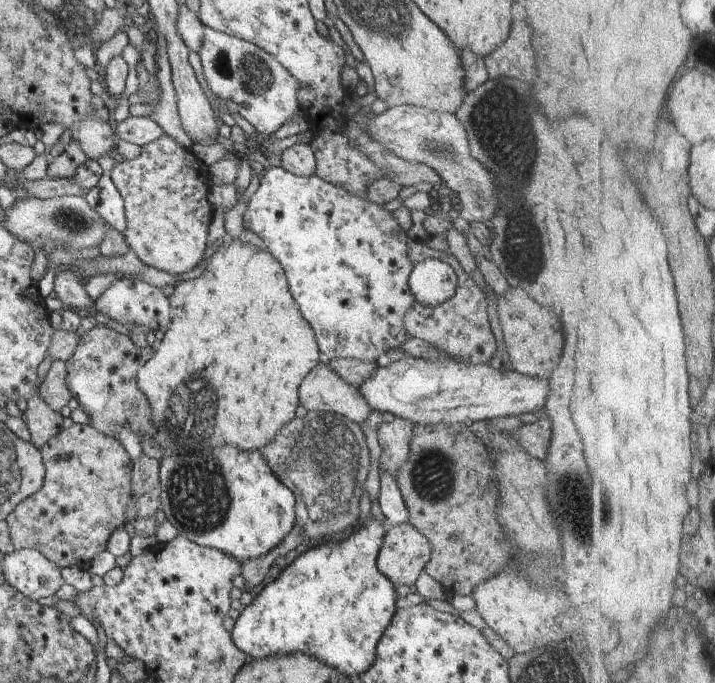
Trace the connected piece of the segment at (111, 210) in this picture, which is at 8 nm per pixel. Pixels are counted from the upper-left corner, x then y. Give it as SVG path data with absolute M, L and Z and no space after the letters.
M103 175L100 182L84 194L85 199L100 216L121 233L126 228L125 206L114 181L110 175Z

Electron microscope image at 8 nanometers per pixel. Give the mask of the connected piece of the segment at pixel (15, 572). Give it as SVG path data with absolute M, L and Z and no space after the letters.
M36 549L15 550L3 560L5 580L35 601L58 592L65 583L61 570Z

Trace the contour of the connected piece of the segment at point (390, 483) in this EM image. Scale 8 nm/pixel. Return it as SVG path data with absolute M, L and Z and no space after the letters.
M380 470L379 505L388 525L408 523L409 512L402 498L397 479L388 471Z

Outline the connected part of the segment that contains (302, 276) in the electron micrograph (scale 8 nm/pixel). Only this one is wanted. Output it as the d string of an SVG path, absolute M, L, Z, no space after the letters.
M272 167L270 170L261 176L260 185L258 190L252 195L247 202L247 210L243 215L243 222L245 228L250 232L254 232L260 237L260 240L266 244L269 253L274 255L274 258L282 265L286 278L289 284L289 289L297 306L303 317L311 324L319 352L324 359L358 359L359 361L368 361L369 363L377 362L382 354L386 354L388 350L396 349L403 346L403 344L410 338L411 334L405 329L403 320L406 312L410 311L417 303L417 300L412 296L409 287L409 276L414 268L414 262L409 257L409 241L406 232L401 230L398 221L382 205L378 205L367 199L366 196L361 197L353 195L350 191L346 190L344 186L338 186L321 178L315 174L309 177L301 177L293 175L287 170L280 167Z

